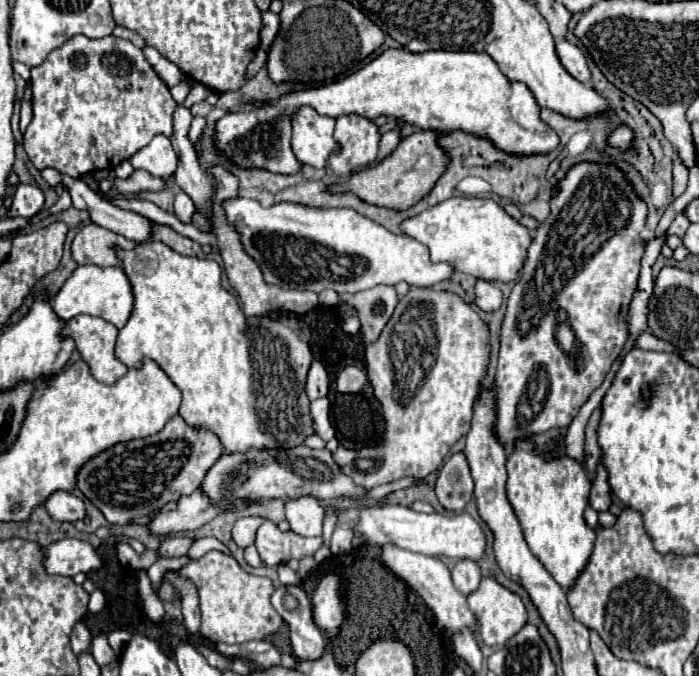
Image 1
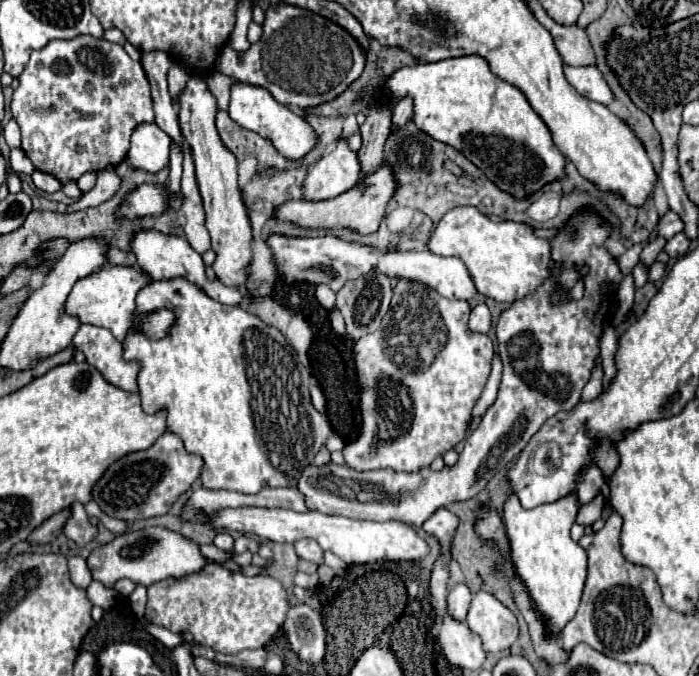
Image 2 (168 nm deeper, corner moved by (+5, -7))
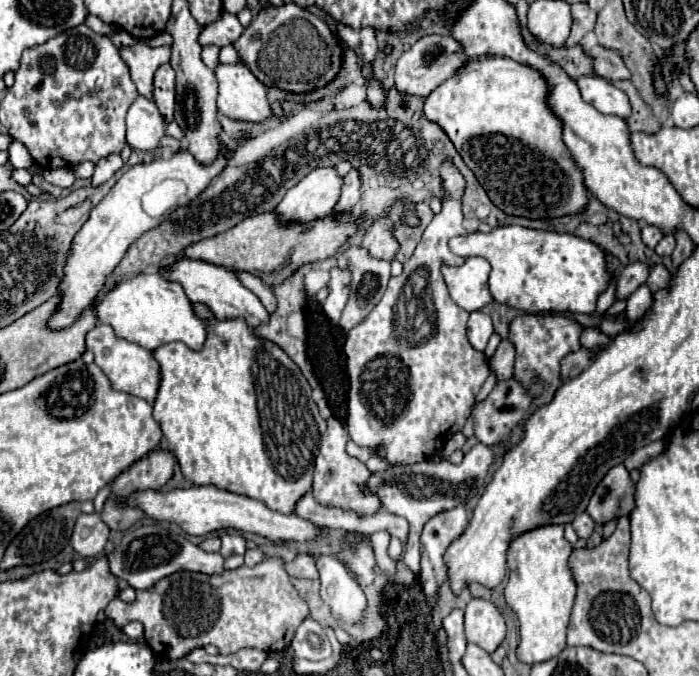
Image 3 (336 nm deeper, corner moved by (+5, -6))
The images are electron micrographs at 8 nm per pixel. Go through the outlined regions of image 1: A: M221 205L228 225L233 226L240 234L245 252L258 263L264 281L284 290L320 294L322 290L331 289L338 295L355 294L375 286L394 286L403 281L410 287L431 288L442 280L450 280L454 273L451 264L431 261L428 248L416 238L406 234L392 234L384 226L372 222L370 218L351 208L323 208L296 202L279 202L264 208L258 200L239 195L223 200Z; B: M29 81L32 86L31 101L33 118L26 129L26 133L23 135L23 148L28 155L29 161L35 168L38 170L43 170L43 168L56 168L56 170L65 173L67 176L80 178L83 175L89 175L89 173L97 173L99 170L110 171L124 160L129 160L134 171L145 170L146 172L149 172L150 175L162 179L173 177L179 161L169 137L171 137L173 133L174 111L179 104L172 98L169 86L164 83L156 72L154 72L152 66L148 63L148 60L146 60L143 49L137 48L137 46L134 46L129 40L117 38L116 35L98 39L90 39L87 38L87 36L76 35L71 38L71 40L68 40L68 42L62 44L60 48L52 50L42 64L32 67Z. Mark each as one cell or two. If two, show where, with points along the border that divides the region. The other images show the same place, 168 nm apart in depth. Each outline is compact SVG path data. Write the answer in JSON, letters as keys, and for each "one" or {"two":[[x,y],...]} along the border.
{"A":"one","B":{"two":[[168,137],[162,133],[156,134],[129,159]]}}

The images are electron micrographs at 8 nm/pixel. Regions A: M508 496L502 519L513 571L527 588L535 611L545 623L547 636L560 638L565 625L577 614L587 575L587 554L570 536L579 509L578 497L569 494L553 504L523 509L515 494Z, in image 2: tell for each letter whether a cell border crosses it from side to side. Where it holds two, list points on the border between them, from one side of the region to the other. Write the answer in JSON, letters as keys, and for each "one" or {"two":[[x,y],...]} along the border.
{"A":"one"}

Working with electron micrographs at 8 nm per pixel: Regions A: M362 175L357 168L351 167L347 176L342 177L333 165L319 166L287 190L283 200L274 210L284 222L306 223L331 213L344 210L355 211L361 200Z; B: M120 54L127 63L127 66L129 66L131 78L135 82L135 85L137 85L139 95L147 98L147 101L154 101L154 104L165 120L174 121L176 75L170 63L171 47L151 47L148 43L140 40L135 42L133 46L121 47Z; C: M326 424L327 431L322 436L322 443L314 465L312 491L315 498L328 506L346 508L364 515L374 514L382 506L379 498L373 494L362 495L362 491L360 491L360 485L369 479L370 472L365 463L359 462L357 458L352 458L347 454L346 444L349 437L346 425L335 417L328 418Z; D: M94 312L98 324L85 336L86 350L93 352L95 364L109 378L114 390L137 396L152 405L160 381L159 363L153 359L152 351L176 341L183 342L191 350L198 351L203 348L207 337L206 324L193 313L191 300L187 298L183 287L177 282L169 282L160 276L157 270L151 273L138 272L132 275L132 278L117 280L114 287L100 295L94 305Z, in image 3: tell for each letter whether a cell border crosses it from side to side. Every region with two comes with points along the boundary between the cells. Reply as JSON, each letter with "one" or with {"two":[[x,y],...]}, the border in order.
{"A":{"two":[[344,177],[340,196],[333,206],[334,212]]},"B":{"two":[[169,63],[163,63],[154,72],[154,100]]},"C":"one","D":{"two":[[98,323],[107,324],[117,336],[151,351]]}}

